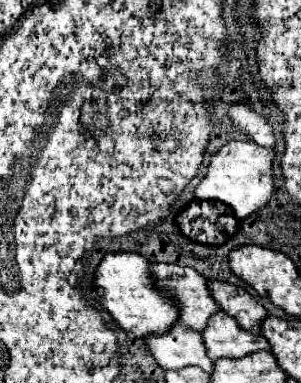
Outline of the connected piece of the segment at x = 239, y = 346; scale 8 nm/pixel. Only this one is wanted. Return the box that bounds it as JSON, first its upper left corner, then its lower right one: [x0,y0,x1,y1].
[202,313,270,361]

